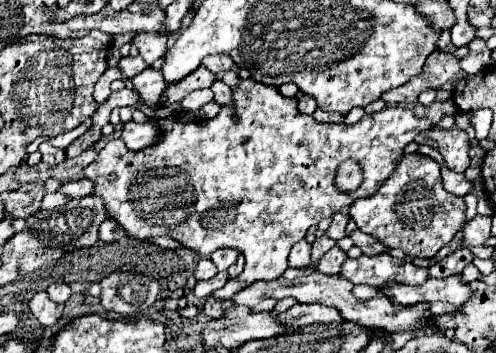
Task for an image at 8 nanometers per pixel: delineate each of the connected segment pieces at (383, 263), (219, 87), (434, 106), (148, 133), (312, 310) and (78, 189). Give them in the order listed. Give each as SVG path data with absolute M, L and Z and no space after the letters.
M387 253L377 257L361 255L359 259L347 259L341 269L341 277L351 281L353 285L369 285L377 287L385 281L397 281L405 285L421 285L427 281L427 269L415 267L411 261L401 261Z
M217 79L217 81L213 83L211 89L213 89L213 93L215 93L215 101L217 101L219 105L225 105L225 103L227 103L229 107L233 105L233 103L231 103L231 101L233 101L233 99L231 99L231 89L229 89L223 81Z
M447 99L447 101L433 101L429 107L417 103L415 105L415 115L417 117L427 117L433 125L437 125L445 115L455 115L459 109L455 105L453 99Z
M129 121L121 129L121 139L125 141L125 145L131 151L141 151L141 149L155 145L161 139L161 135L163 135L163 131L155 123L143 123L141 125L141 123Z
M293 305L291 309L279 313L277 321L281 325L299 329L311 323L343 323L341 313L335 307L325 305Z
M79 179L79 181L73 181L73 183L63 183L61 193L65 193L71 199L85 197L85 195L93 193L93 183L89 179Z

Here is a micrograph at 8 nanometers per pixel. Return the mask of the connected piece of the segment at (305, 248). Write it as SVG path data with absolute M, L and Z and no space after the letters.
M303 239L297 245L293 245L291 253L289 253L289 267L297 267L297 269L305 269L309 267L311 261L311 245Z

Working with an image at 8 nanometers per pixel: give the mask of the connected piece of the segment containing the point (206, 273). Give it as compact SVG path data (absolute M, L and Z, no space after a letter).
M201 259L197 269L195 269L197 279L211 279L211 277L215 277L215 273L217 273L217 269L215 269L211 259Z

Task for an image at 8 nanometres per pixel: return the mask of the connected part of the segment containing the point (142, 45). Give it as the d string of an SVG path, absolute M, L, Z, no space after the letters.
M139 33L133 39L133 45L139 49L139 55L147 65L153 65L167 53L167 35L161 33Z

